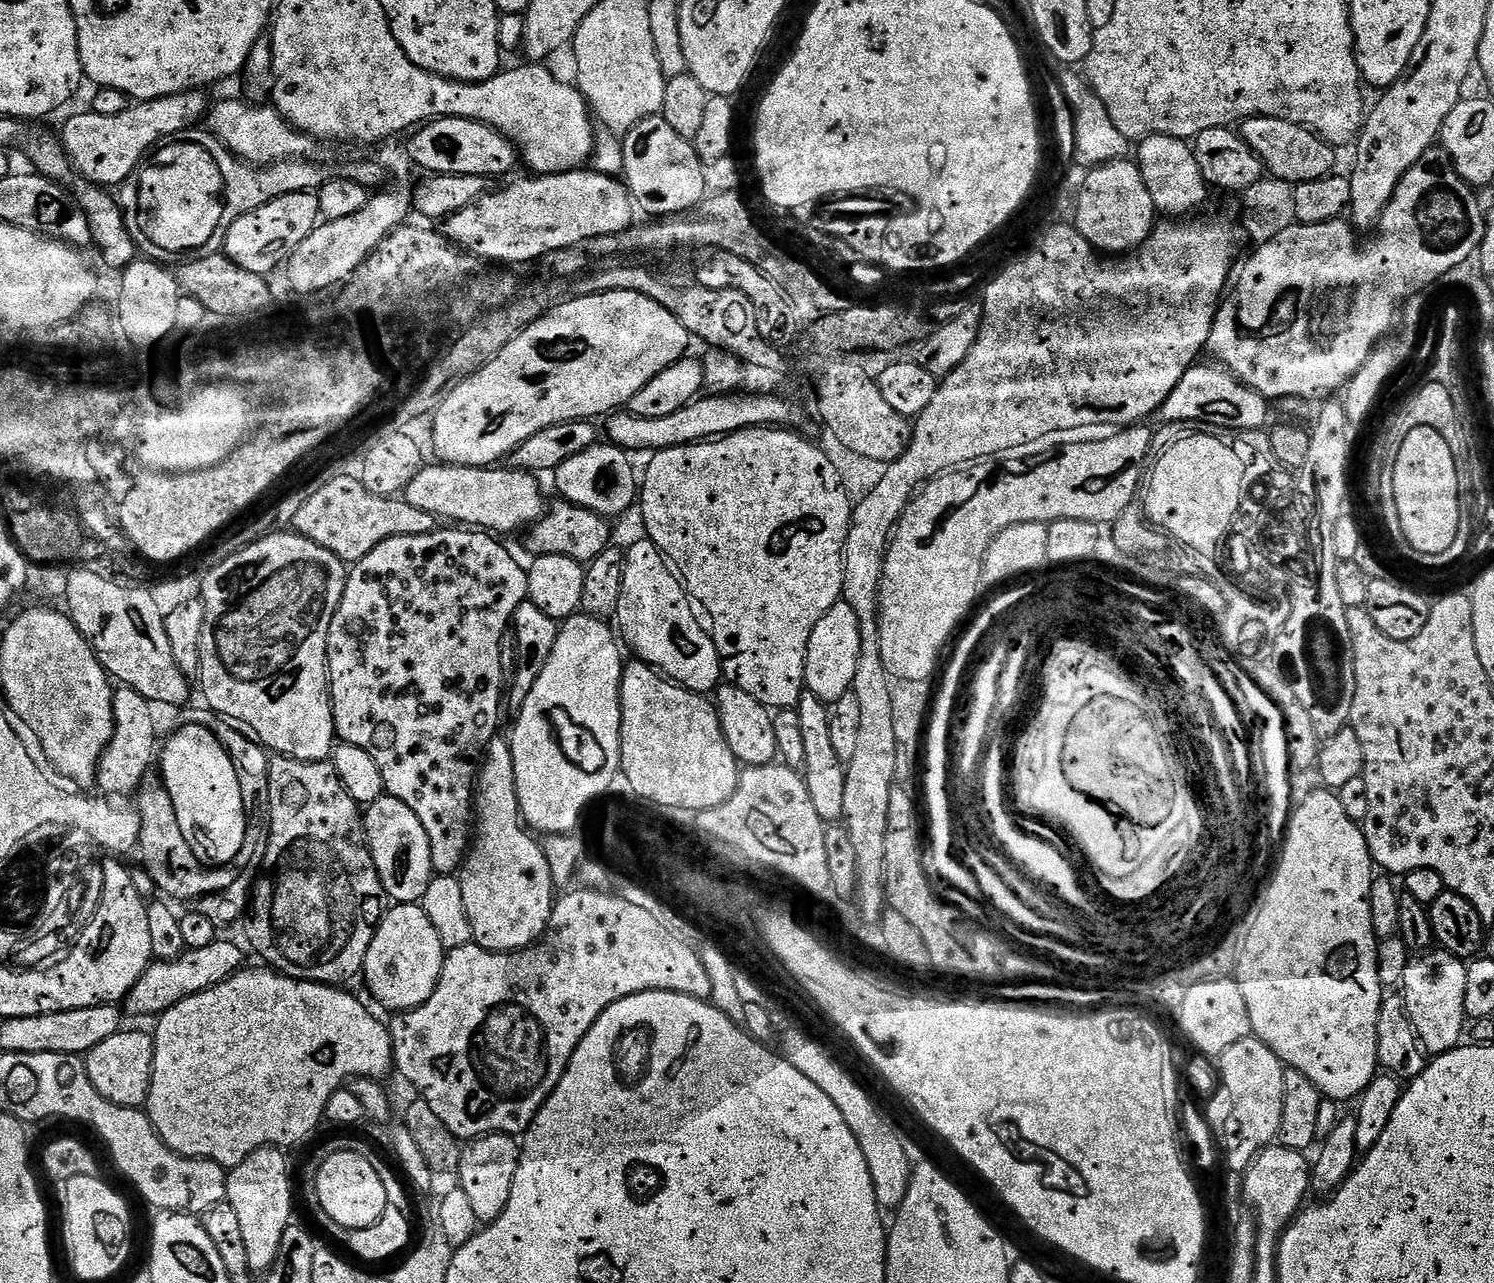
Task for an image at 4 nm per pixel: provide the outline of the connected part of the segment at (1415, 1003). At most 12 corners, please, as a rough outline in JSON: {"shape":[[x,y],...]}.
{"shape":[[1413,955],[1402,985],[1420,1048],[1461,1047],[1465,961]]}

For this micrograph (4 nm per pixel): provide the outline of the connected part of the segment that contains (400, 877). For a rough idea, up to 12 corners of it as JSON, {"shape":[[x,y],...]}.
{"shape":[[406,802],[367,805],[364,834],[387,899],[420,904],[430,838]]}

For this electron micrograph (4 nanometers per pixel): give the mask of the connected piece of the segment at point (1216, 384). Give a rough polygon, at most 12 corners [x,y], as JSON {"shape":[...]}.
{"shape":[[1197,362],[1159,419],[1259,433],[1269,401],[1216,362]]}

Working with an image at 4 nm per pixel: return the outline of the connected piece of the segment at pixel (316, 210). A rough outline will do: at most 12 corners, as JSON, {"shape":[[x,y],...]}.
{"shape":[[317,193],[242,214],[223,255],[267,277],[321,223]]}

